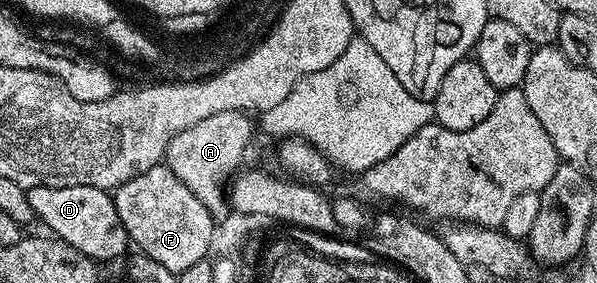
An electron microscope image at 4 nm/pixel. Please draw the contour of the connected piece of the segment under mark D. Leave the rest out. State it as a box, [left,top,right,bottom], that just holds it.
[25,185,130,263]

